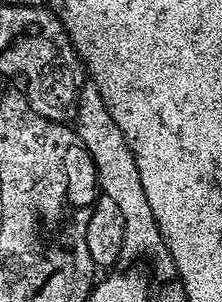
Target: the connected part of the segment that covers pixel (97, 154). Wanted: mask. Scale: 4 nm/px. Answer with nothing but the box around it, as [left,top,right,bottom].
[76,84,178,283]

